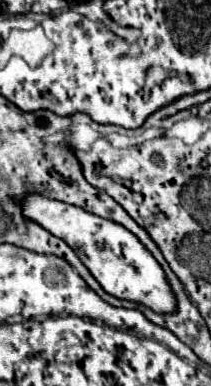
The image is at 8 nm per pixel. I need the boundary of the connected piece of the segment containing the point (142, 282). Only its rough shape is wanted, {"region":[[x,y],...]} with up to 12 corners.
{"region":[[39,193],[25,219],[73,249],[109,295],[175,313],[131,231]]}

